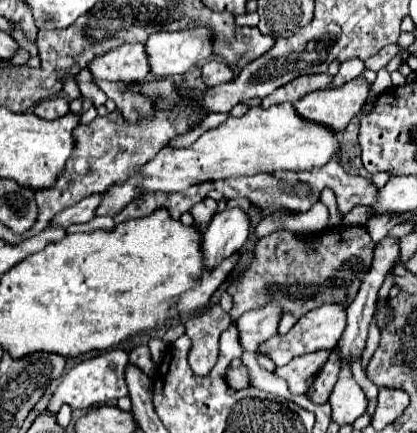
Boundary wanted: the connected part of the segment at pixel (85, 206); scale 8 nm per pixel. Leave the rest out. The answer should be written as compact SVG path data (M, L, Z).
M94 193L94 195L88 195L86 199L82 199L80 203L72 205L70 209L64 209L62 213L58 213L52 223L54 225L62 225L62 227L68 227L72 223L86 223L94 217L94 211L98 209L98 203L102 201L102 193Z

